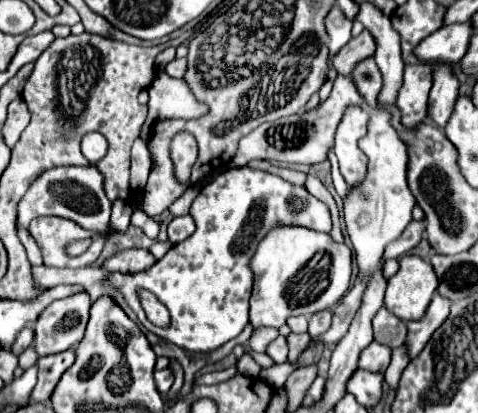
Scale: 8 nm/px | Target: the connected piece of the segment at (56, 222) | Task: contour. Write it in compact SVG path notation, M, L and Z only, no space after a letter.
M56 216L35 218L29 226L29 231L44 254L46 266L58 266L58 268L90 266L98 260L102 246L104 246L104 242L92 242L88 252L84 252L78 258L70 258L64 252L64 246L72 240L86 238L88 232L82 226L78 226L76 222L66 220L66 218Z

